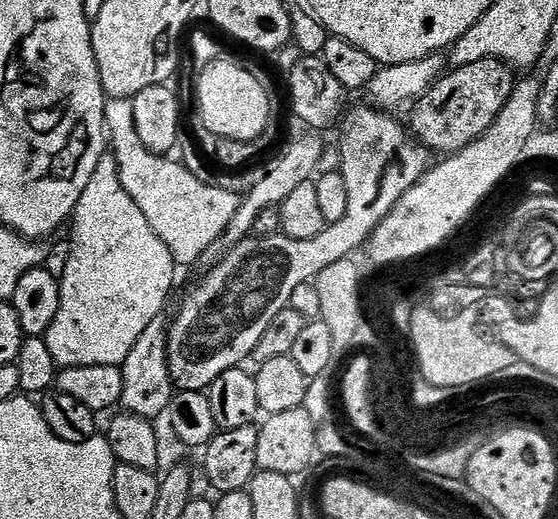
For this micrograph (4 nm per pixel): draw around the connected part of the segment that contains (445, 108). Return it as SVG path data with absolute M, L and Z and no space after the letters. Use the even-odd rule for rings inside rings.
M481 59L477 63L460 65L444 72L443 76L410 106L410 136L432 154L460 153L465 147L469 147L469 143L489 131L497 115L501 115L501 107L509 99L511 87L516 80L512 66L497 59Z

